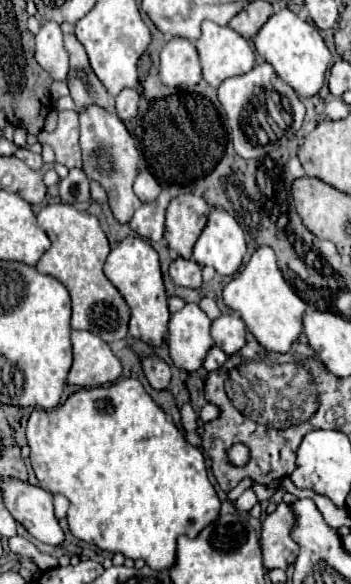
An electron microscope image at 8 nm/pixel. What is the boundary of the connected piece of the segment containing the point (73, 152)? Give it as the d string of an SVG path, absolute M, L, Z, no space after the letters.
M76 111L58 113L58 127L52 133L42 129L38 133L38 141L48 143L56 153L56 161L66 165L68 169L82 167L80 145L78 145L78 113Z

